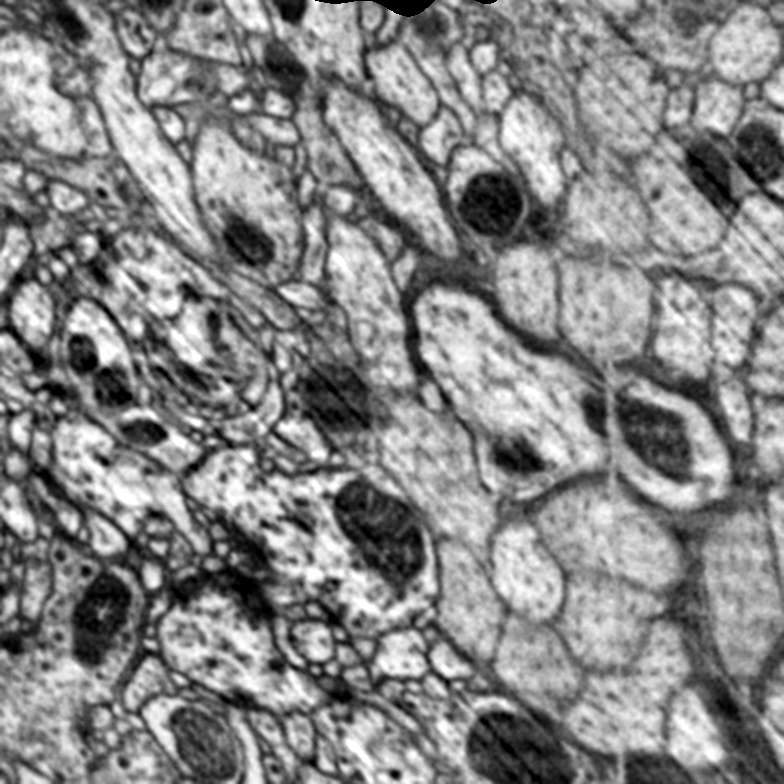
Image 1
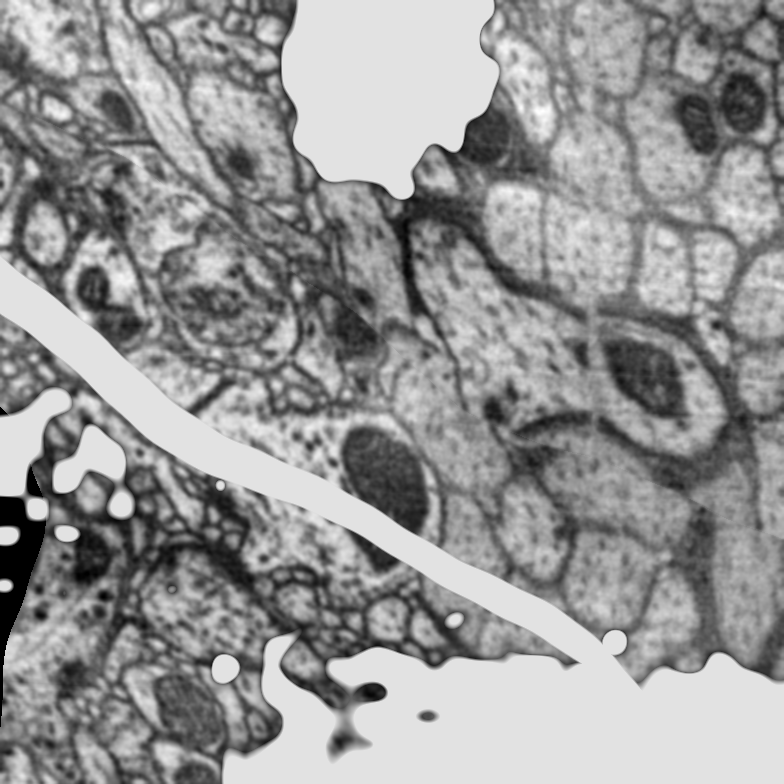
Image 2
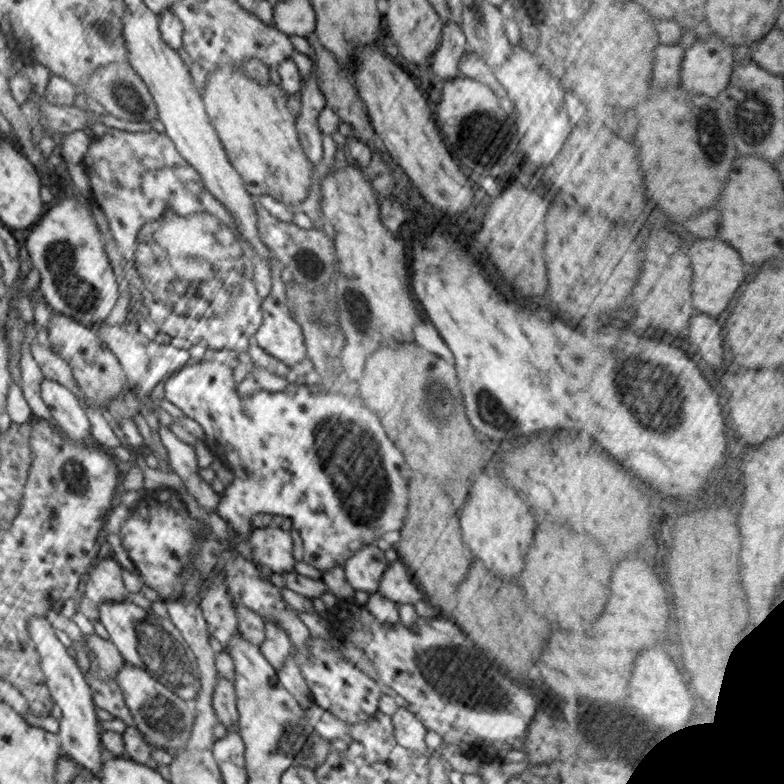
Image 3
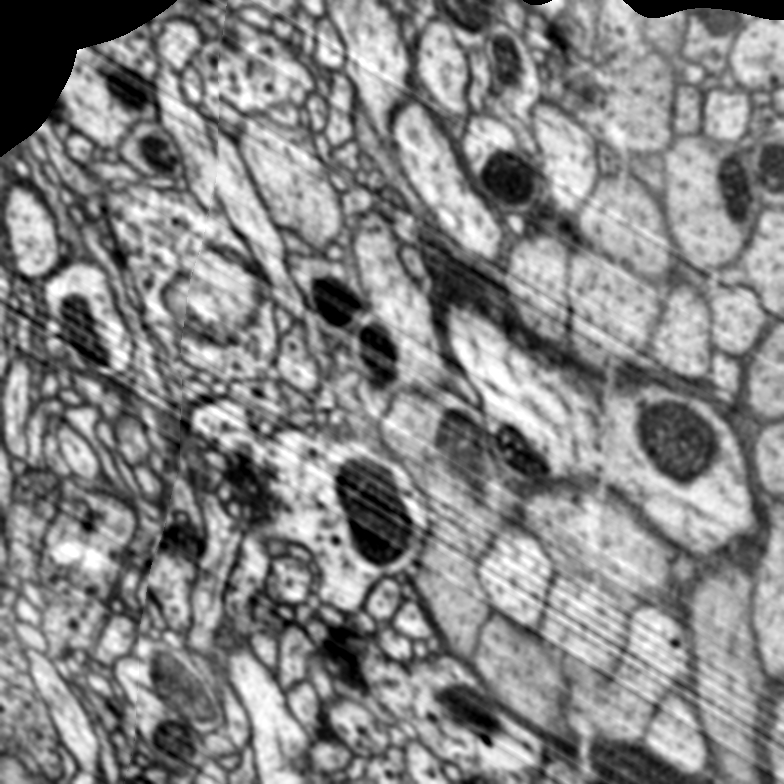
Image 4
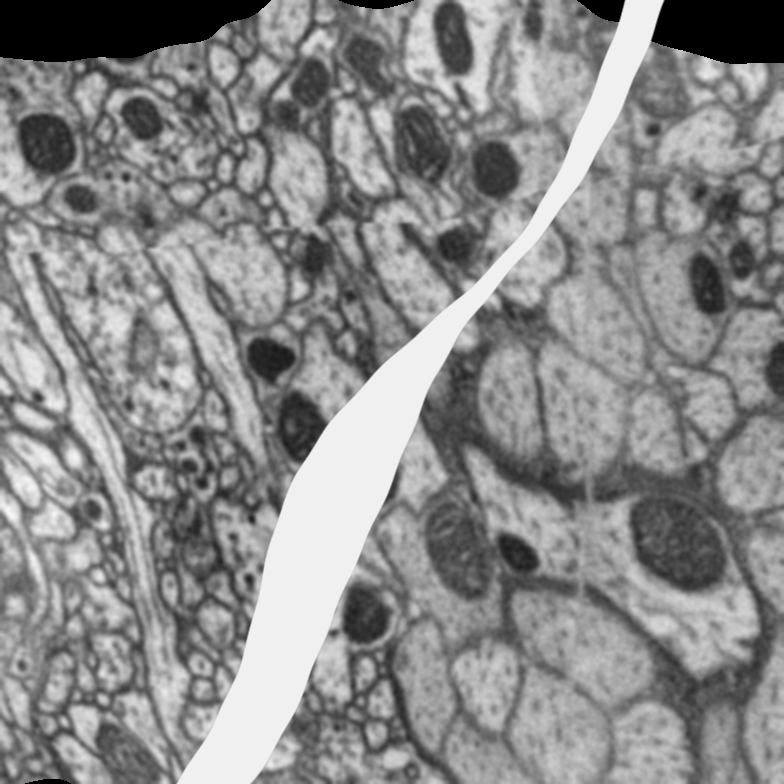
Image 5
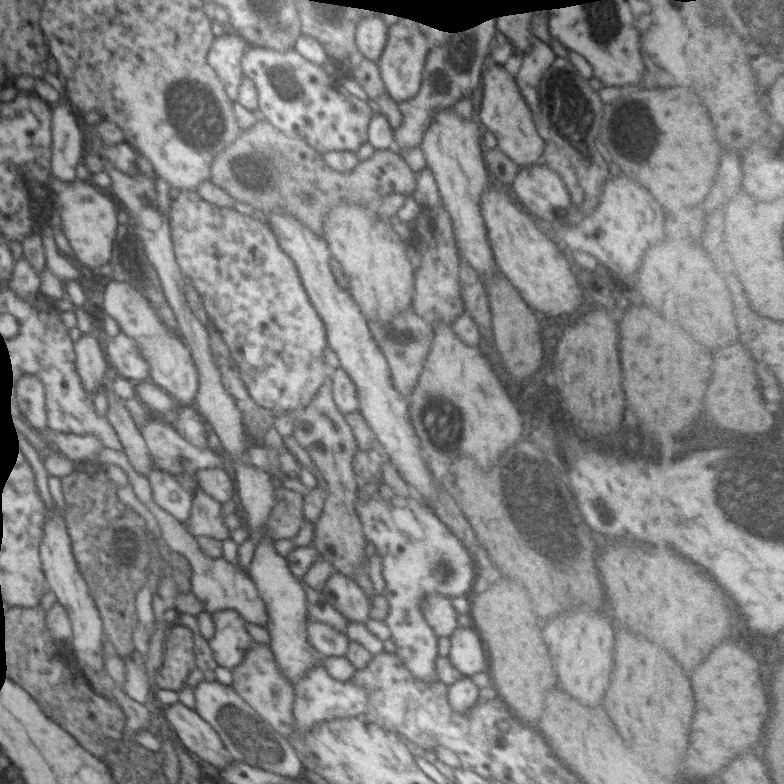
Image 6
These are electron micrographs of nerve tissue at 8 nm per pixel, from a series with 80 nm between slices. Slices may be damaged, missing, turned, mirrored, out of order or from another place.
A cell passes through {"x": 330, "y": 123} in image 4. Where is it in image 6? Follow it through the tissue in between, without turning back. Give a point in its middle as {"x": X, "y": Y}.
{"x": 453, "y": 72}

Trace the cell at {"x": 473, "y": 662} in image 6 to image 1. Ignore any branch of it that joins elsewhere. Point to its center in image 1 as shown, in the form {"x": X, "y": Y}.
{"x": 447, "y": 663}

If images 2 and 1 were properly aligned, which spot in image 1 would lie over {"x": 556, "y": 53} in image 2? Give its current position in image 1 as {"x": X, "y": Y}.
{"x": 566, "y": 126}

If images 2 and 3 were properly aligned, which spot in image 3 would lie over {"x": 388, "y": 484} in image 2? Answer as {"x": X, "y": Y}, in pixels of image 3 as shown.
{"x": 353, "y": 458}

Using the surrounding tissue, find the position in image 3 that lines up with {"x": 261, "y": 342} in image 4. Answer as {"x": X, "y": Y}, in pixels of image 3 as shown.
{"x": 239, "y": 311}

